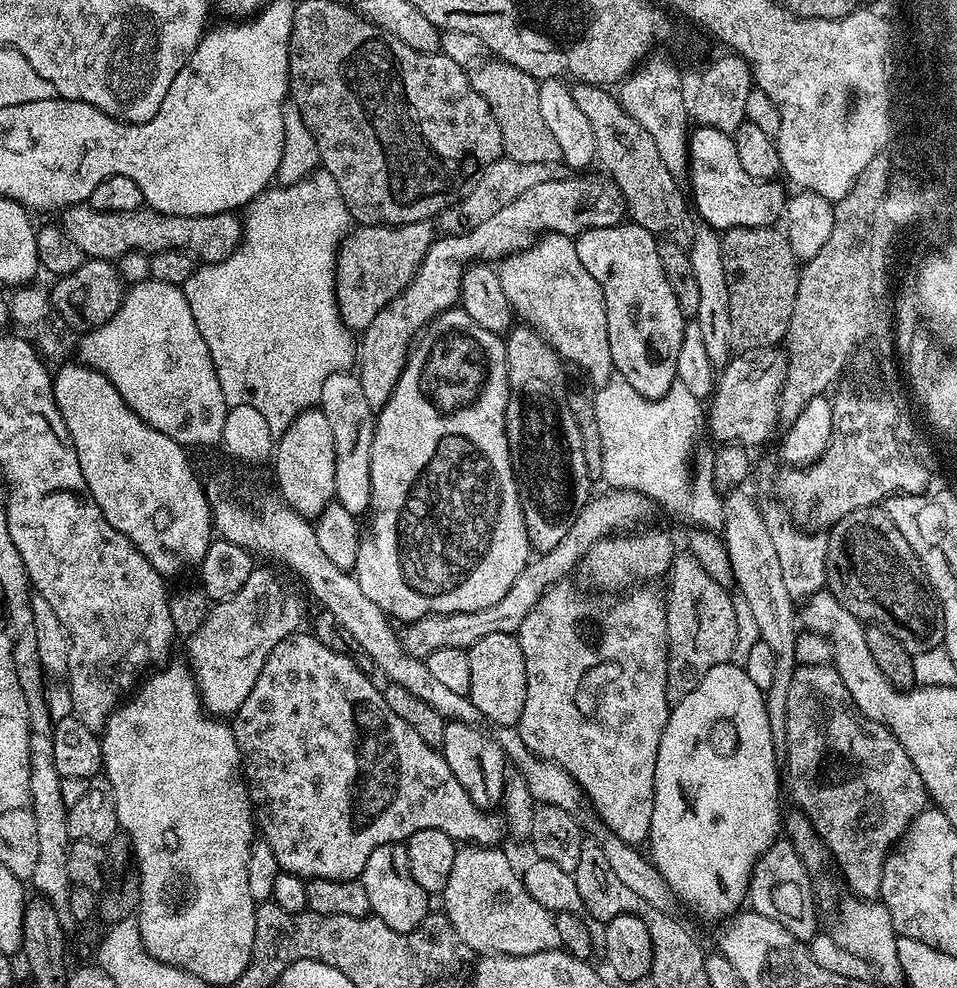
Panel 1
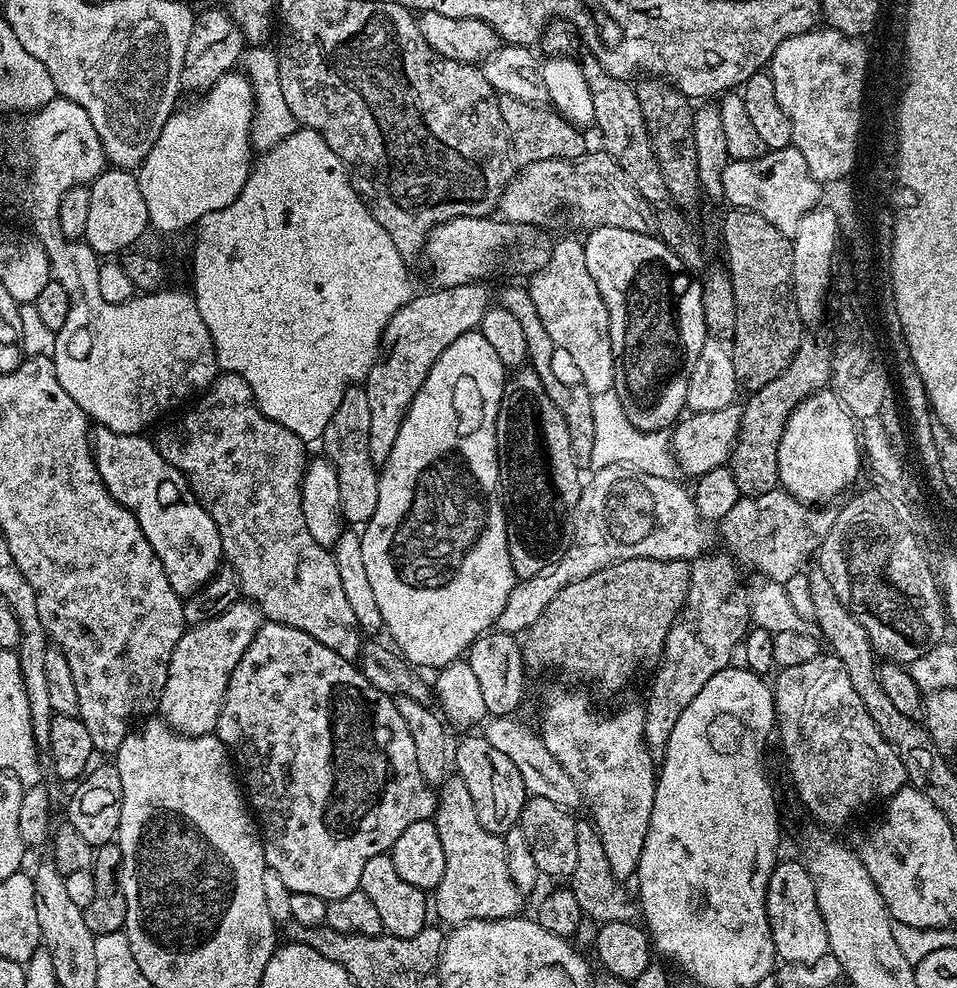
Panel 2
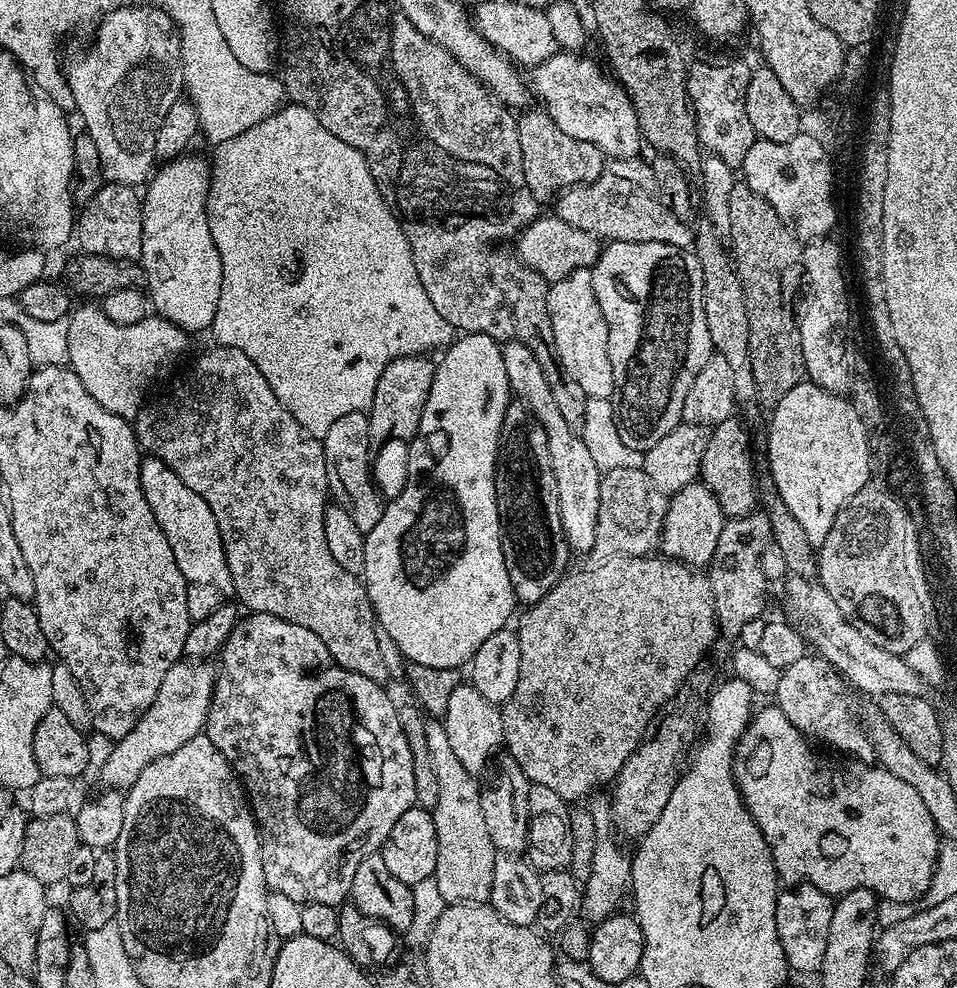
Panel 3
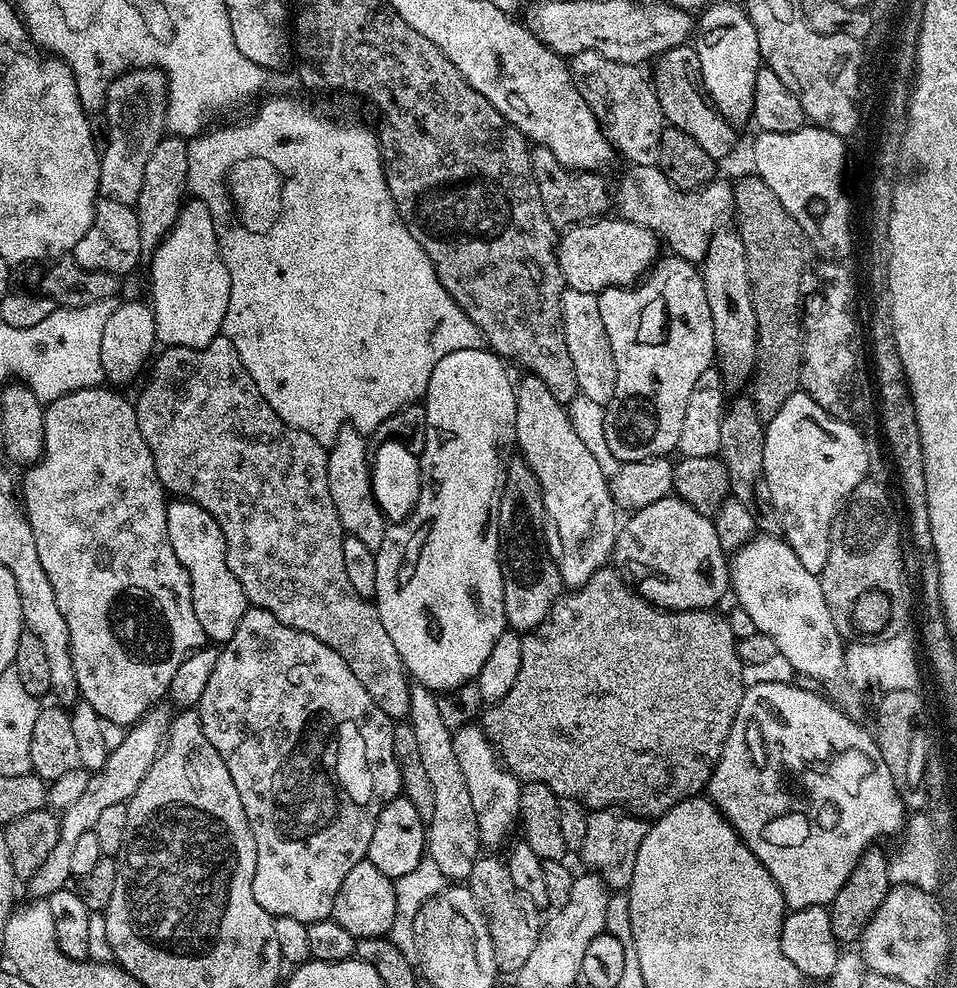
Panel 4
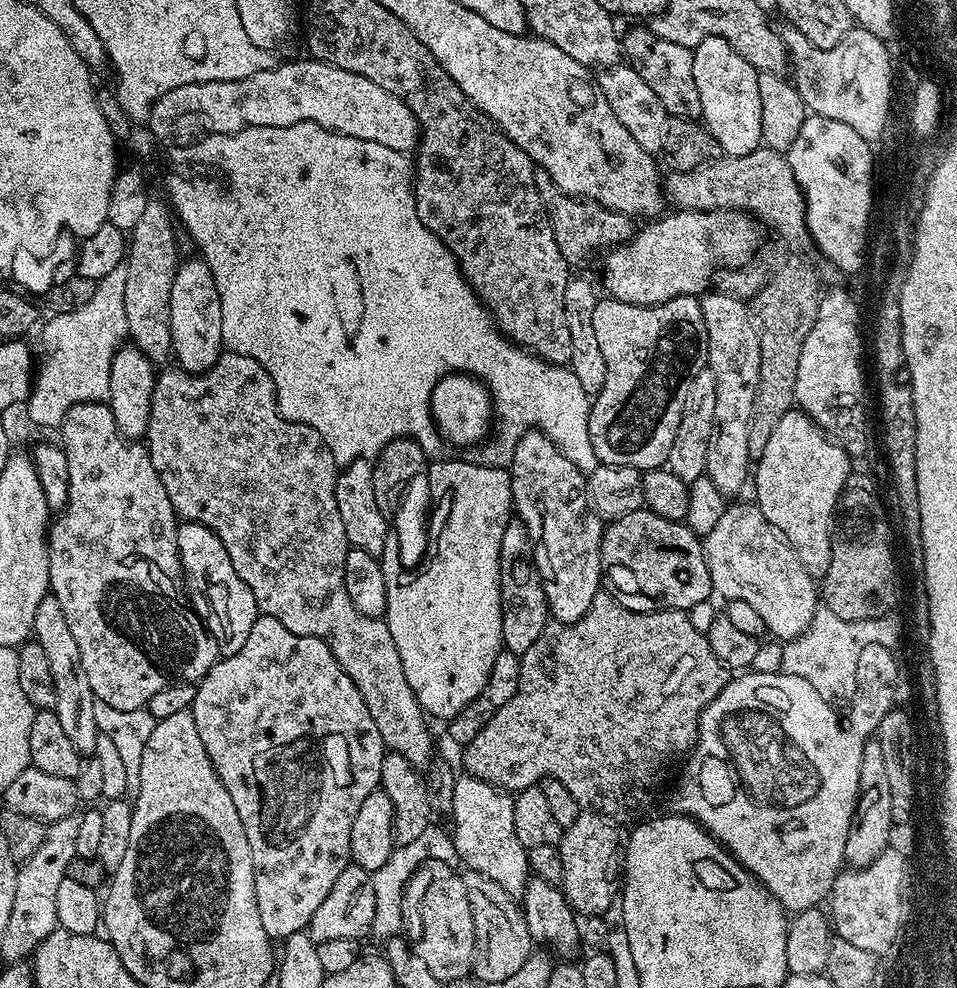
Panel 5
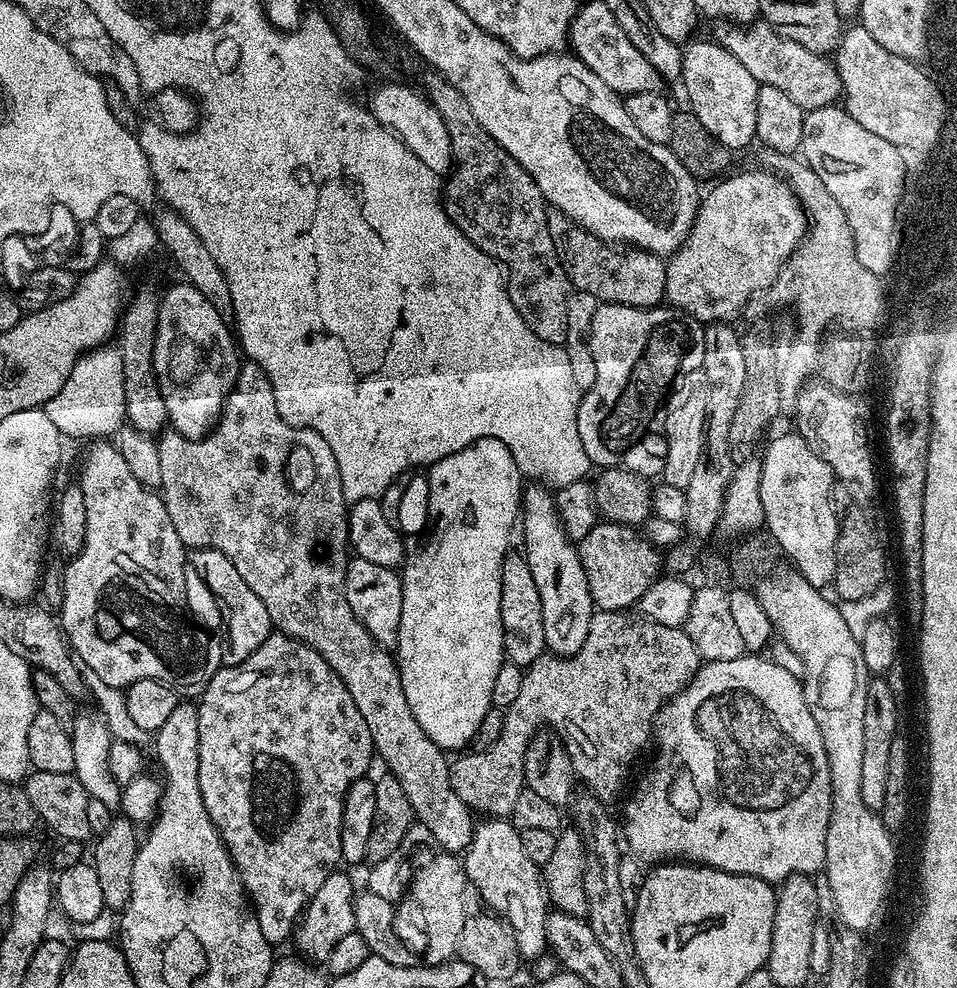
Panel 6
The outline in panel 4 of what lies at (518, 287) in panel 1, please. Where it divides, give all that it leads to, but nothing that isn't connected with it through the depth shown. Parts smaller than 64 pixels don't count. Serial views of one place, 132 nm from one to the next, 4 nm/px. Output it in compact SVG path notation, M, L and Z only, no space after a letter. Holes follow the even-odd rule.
M565 287L560 299L560 317L566 350L570 350L570 362L574 362L574 375L578 378L579 395L590 398L590 402L608 405L614 398L616 371L610 338L606 338L606 326L602 326L602 314L598 310L597 293Z

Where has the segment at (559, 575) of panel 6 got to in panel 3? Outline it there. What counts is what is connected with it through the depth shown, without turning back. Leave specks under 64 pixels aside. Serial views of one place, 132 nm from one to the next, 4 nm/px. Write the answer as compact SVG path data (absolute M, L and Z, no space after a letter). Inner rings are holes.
M510 340L501 347L500 353L506 362L509 389L515 395L516 392L520 395L517 396L519 403L525 404L546 430L550 466L554 470L558 486L558 510L562 518L564 537L568 539L568 547L573 553L591 553L596 546L601 470L590 455L583 435L562 419L558 405L554 402L554 390L550 390L550 382L546 382L546 374L538 363L538 358L534 358L534 350L530 350L530 346L522 346L522 342Z

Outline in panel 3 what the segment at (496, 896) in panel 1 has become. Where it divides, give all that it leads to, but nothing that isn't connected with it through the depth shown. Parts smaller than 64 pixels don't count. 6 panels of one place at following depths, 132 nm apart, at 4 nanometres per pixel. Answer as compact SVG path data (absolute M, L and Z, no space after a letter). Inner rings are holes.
M426 719L426 746L430 750L434 774L438 777L438 806L434 806L430 811L434 818L434 830L438 834L435 877L439 893L447 905L487 901L494 858L498 851L486 828L480 801L481 781L472 776L466 766L462 766L462 761L450 747L450 737L446 735L444 725L439 719Z

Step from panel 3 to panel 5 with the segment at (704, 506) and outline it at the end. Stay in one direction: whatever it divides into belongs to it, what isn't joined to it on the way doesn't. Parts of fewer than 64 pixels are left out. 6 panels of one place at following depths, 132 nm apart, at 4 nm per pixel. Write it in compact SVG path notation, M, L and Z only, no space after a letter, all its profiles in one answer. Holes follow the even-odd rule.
M645 507L630 514L622 514L622 518L611 521L605 527L600 543L600 566L607 591L612 593L612 597L618 603L626 606L626 610L635 612L661 612L667 608L689 610L698 605L698 602L709 599L714 592L701 537L693 533L684 522L662 518Z

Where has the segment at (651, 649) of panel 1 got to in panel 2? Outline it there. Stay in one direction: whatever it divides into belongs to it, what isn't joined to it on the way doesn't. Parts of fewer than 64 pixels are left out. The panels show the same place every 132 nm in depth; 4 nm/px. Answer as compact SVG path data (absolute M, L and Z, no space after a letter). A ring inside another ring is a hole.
M556 688L548 705L540 712L538 731L546 750L558 758L558 762L574 778L580 788L583 803L588 803L592 811L591 823L596 825L596 832L602 838L602 850L606 850L606 858L612 867L617 880L628 882L633 879L637 864L642 858L642 850L646 842L646 834L650 826L650 814L654 810L654 794L656 793L657 765L646 741L644 741L644 705L628 704L617 712L595 712L592 700L584 692L576 688Z

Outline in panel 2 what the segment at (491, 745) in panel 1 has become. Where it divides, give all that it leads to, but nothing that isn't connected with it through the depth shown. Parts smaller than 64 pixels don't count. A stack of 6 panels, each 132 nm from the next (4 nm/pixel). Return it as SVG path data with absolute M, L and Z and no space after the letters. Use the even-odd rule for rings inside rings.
M476 734L464 739L457 748L455 745L452 764L455 773L466 782L470 798L474 801L478 822L486 830L503 836L519 825L521 811L528 795L518 768L514 762L510 761L510 758L506 757L506 754L491 746L483 736Z

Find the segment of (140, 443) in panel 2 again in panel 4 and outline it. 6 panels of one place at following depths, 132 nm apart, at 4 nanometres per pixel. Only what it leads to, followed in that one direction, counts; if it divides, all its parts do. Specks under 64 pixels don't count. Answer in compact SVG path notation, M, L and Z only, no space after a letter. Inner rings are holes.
M172 498L166 510L166 534L170 538L170 546L174 546L174 554L178 554L178 562L182 562L188 571L194 614L198 614L198 622L202 622L205 637L212 642L228 640L234 630L238 630L238 622L242 622L242 614L250 605L238 578L230 574L226 542L218 522L214 522L202 506L183 498Z

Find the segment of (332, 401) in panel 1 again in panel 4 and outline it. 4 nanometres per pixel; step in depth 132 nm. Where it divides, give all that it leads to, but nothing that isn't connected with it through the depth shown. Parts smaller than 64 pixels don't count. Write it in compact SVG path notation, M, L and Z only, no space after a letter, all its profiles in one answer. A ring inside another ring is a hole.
M351 426L340 429L338 438L328 448L328 485L330 498L334 498L334 510L338 510L338 522L345 533L358 542L370 546L374 550L382 546L382 538L386 538L389 521L379 508L372 489L370 470L370 446L365 433L356 431Z

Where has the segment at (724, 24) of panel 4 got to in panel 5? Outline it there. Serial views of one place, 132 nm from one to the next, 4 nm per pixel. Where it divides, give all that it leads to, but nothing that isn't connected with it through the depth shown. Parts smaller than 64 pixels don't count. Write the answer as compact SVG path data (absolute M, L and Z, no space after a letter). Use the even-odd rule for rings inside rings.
M706 38L692 49L694 83L702 98L702 123L718 142L724 156L750 154L762 144L762 98L758 98L760 73L726 38Z

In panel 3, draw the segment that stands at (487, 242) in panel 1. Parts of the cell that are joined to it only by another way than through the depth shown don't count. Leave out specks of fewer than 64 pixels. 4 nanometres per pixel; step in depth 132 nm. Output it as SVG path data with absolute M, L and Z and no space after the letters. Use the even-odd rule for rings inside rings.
M427 355L403 356L386 370L382 370L382 378L378 378L378 386L374 390L371 408L367 409L368 429L370 430L370 446L373 450L382 447L391 439L402 439L410 442L418 434L418 426L422 422L422 410L426 410L426 402L430 398L430 386L434 382L436 364Z

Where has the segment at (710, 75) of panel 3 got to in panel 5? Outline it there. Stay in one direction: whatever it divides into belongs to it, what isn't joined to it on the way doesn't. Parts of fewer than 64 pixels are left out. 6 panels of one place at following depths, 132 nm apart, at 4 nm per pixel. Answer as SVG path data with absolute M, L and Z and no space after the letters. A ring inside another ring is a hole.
M647 27L632 28L622 36L622 52L627 63L642 81L654 90L669 117L677 120L699 121L702 117L702 98L698 98L698 85L694 83L694 58L692 49L678 46L678 42L666 42Z

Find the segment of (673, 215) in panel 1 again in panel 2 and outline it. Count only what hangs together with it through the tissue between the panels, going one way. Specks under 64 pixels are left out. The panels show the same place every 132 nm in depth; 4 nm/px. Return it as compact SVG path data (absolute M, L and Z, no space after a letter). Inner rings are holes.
M588 50L585 53L584 57L579 57L578 63L586 78L586 86L590 86L590 102L594 102L594 128L600 131L600 140L604 143L601 144L603 151L614 158L614 162L618 162L634 190L638 190L638 194L642 194L648 204L663 205L669 199L666 178L662 178L662 170L654 154L654 146L635 87L629 81L611 76L602 66L602 62L598 62L595 51Z

